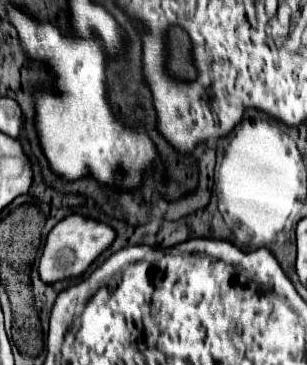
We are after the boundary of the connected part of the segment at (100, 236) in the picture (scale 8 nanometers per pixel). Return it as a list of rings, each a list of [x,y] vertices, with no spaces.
[[[67,215],[47,235],[47,241],[39,259],[39,267],[37,267],[41,281],[49,285],[61,279],[79,277],[95,261],[95,257],[113,243],[113,239],[115,239],[115,231],[109,225],[81,215]]]

